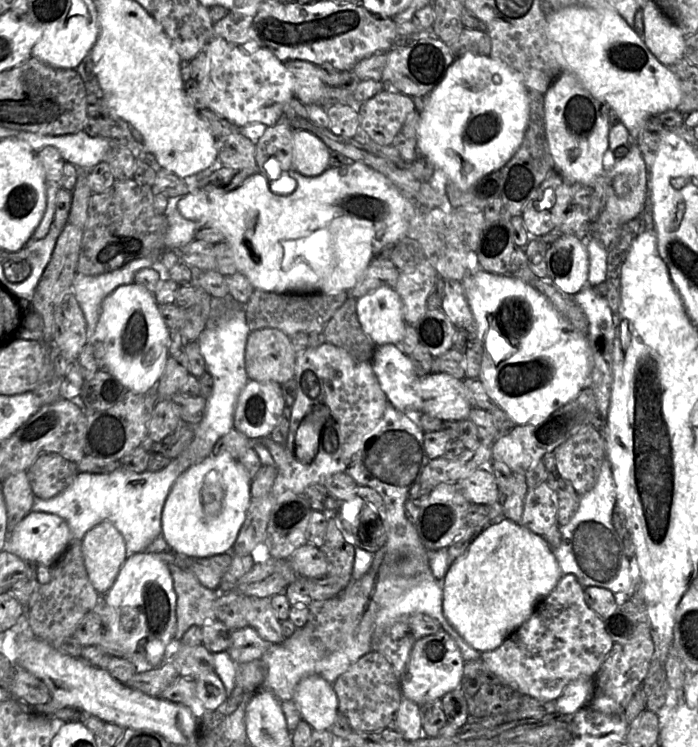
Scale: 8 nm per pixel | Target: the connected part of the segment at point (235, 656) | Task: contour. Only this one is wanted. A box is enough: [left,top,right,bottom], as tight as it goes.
[227,626,271,663]

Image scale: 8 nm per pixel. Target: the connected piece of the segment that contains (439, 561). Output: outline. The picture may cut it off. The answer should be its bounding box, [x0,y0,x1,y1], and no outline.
[371,548,481,662]

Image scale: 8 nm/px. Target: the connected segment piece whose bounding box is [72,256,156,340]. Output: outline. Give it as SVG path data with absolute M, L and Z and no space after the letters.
M147 256L104 274L84 275L76 272L72 289L85 318L88 340L95 333L102 301L117 287L133 283L136 272L152 268L155 262L155 257Z

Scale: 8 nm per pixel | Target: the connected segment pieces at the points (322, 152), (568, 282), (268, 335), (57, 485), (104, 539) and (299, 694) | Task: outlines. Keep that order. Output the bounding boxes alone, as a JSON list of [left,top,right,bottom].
[[292,129,330,177],[546,234,589,297],[245,329,296,383],[27,453,79,499],[82,521,128,595],[294,675,339,731]]

